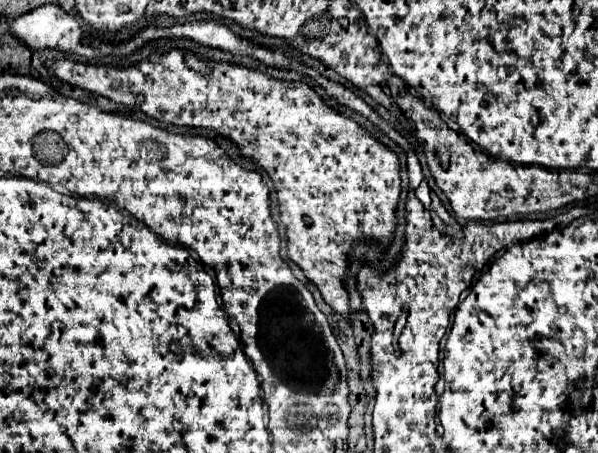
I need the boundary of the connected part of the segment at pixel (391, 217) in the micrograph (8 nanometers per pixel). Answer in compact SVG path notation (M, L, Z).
M171 51L163 57L149 57L129 69L107 69L101 65L83 65L61 59L53 65L53 71L69 85L103 95L121 105L139 107L145 115L157 121L207 127L215 129L223 137L229 137L245 157L255 159L273 179L281 205L281 221L289 237L289 259L295 261L303 269L305 277L317 285L333 311L345 317L349 315L347 291L343 287L347 253L353 243L363 237L373 237L387 247L395 231L395 209L401 193L401 179L399 159L393 151L375 141L353 119L333 111L307 83L281 83L257 71L229 63L209 63L205 69L193 69L185 63L181 51Z

